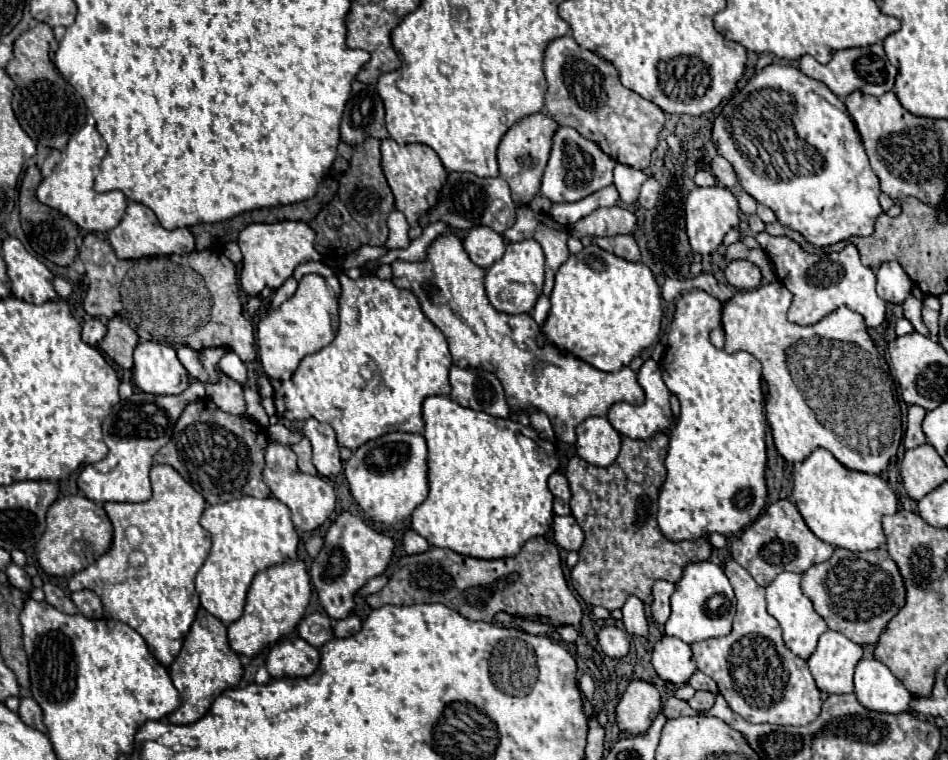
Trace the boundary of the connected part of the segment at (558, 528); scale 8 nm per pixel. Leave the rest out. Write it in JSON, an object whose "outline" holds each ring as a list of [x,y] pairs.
{"outline":[[[554,516],[554,540],[566,552],[578,552],[584,542],[584,534],[572,516]]]}

